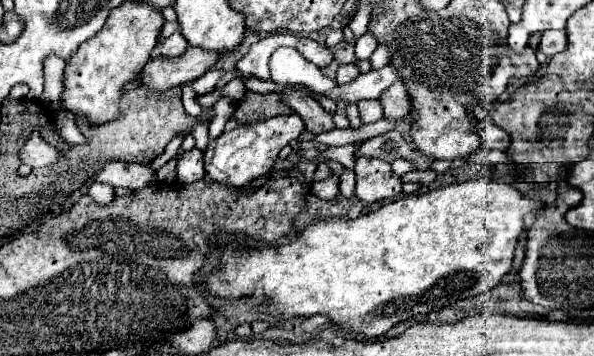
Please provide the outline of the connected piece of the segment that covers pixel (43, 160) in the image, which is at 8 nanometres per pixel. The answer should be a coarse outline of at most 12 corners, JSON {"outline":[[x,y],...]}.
{"outline":[[38,131],[30,133],[18,157],[30,167],[66,161]]}

